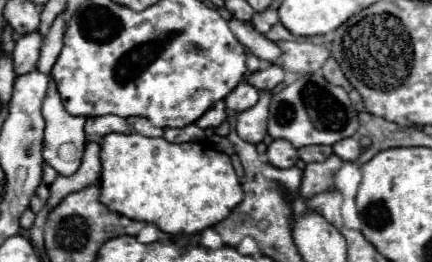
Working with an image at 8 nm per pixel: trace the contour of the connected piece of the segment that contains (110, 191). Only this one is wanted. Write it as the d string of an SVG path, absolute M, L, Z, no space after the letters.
M110 133L100 143L100 201L128 219L158 225L170 235L192 235L222 221L244 197L230 157L200 143L168 143L140 133Z

